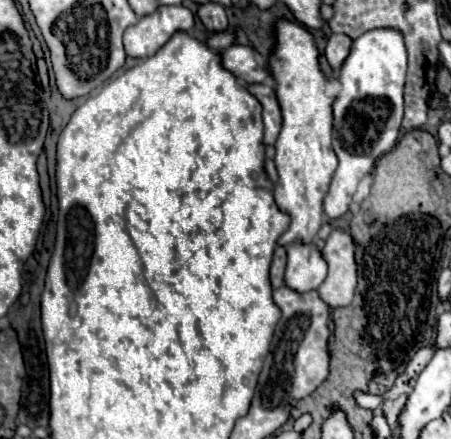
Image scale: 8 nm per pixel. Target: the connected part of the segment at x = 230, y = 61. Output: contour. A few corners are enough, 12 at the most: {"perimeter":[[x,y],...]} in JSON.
{"perimeter":[[250,46],[222,52],[222,66],[246,84],[264,82]]}

